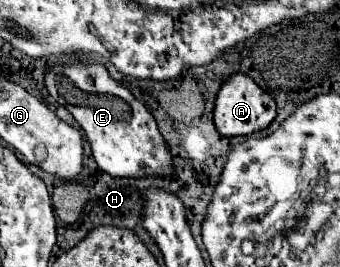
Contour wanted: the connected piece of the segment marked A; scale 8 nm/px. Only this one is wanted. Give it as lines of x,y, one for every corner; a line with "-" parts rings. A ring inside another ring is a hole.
234,75
224,83
224,87
218,91
216,107
214,107
214,123
222,137
238,137
238,135
252,135
262,129
266,129
276,117
276,103
270,99
268,93
260,91
252,79
246,79
246,75

